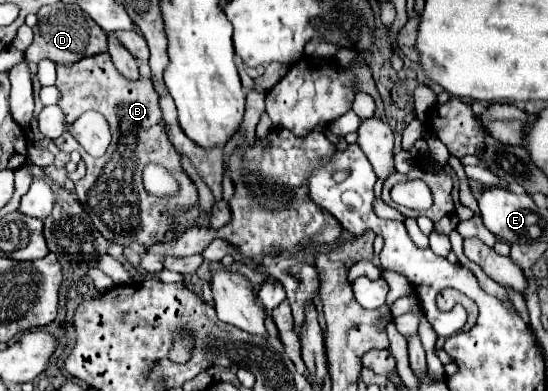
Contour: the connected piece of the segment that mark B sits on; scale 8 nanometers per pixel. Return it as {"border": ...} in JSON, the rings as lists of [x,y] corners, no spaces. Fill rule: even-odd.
{"border":[[[99,53],[93,57],[83,57],[73,65],[55,63],[57,65],[57,83],[55,87],[61,93],[59,107],[65,113],[65,121],[71,125],[85,111],[99,111],[109,127],[111,127],[111,145],[107,147],[103,157],[89,157],[89,153],[75,141],[71,133],[63,133],[55,145],[65,151],[79,151],[87,173],[83,179],[75,183],[75,193],[89,213],[93,225],[105,239],[111,239],[119,245],[155,245],[169,231],[169,213],[177,211],[177,207],[189,207],[197,201],[197,187],[187,177],[181,167],[181,157],[173,151],[169,139],[165,139],[165,127],[161,123],[159,95],[153,95],[151,79],[127,81],[117,73],[111,55]],[[149,163],[157,163],[165,167],[179,183],[179,191],[173,197],[153,197],[143,187],[143,169]]]}

